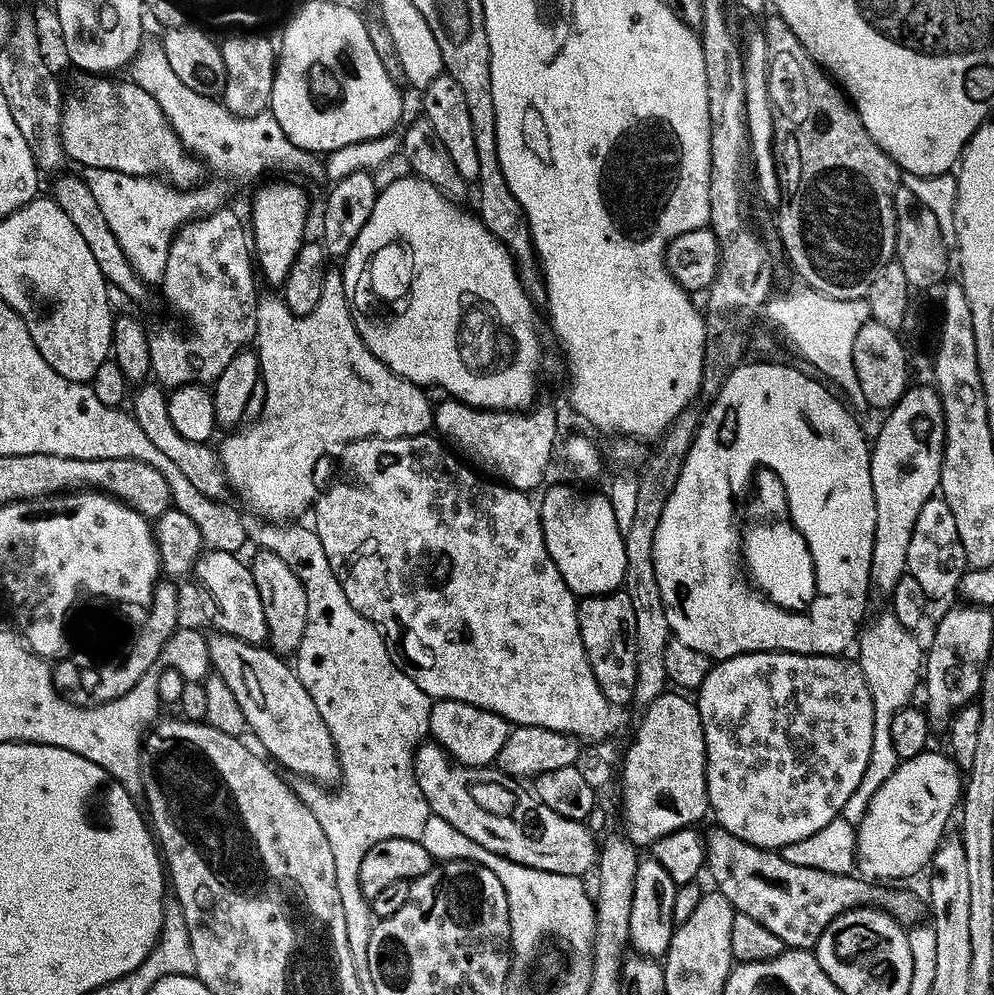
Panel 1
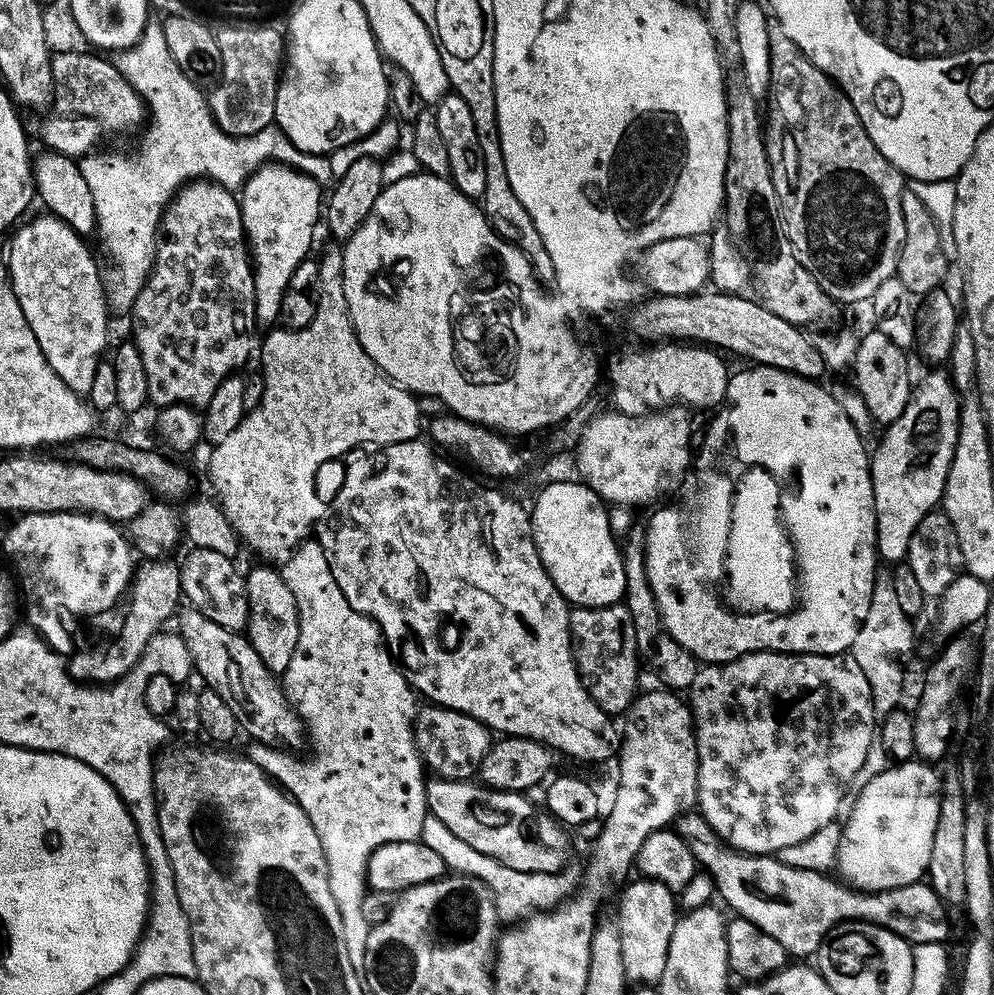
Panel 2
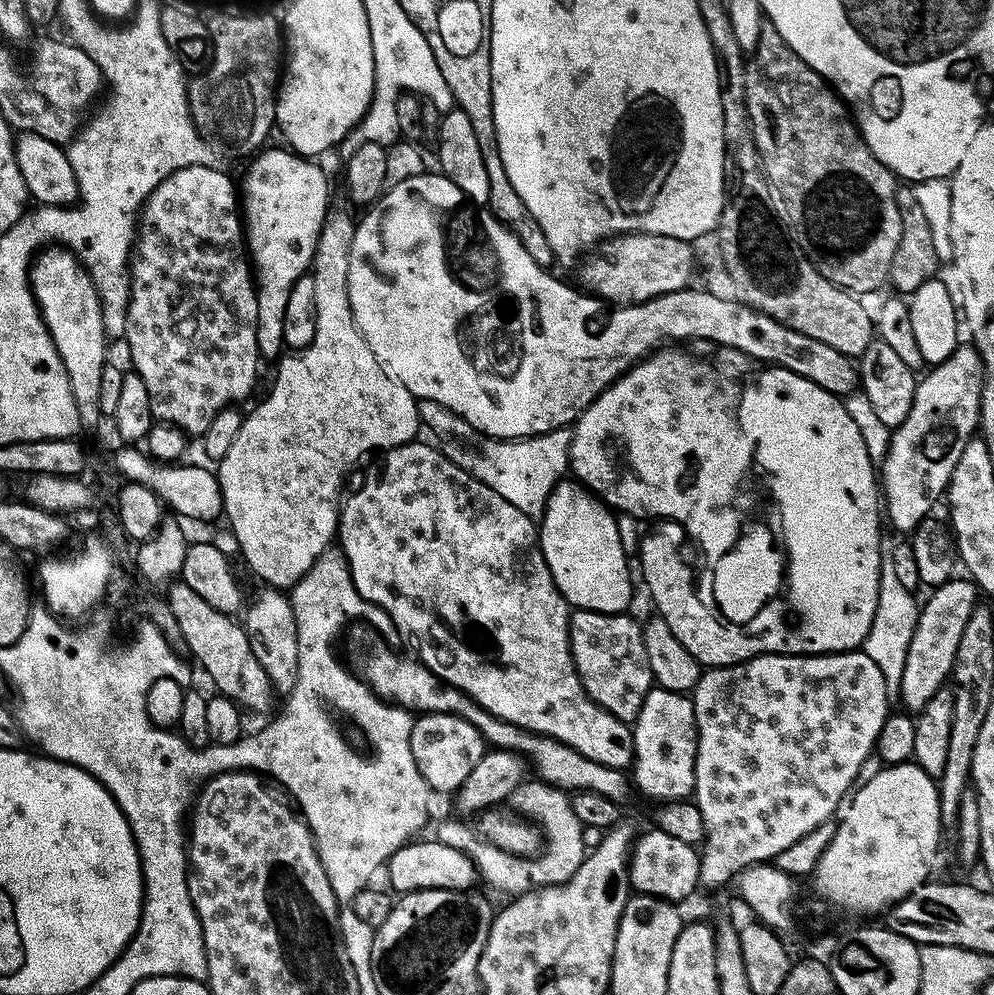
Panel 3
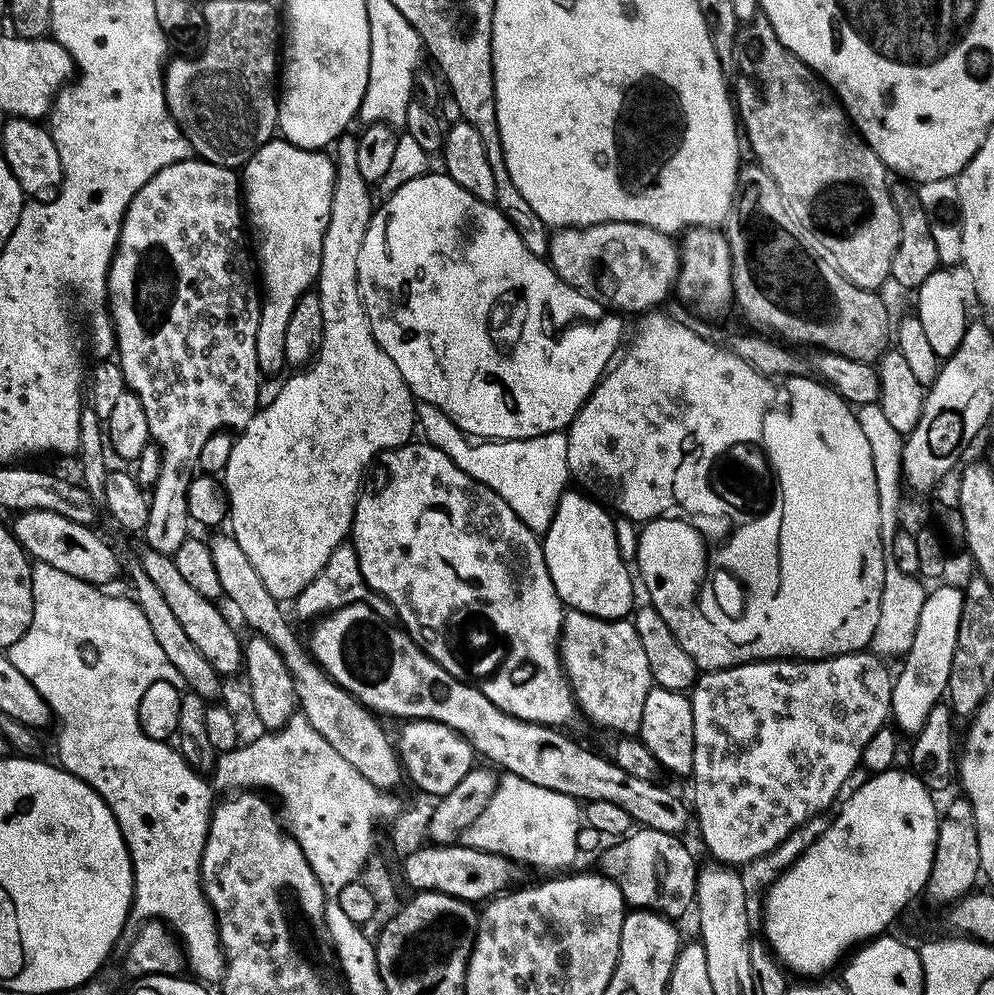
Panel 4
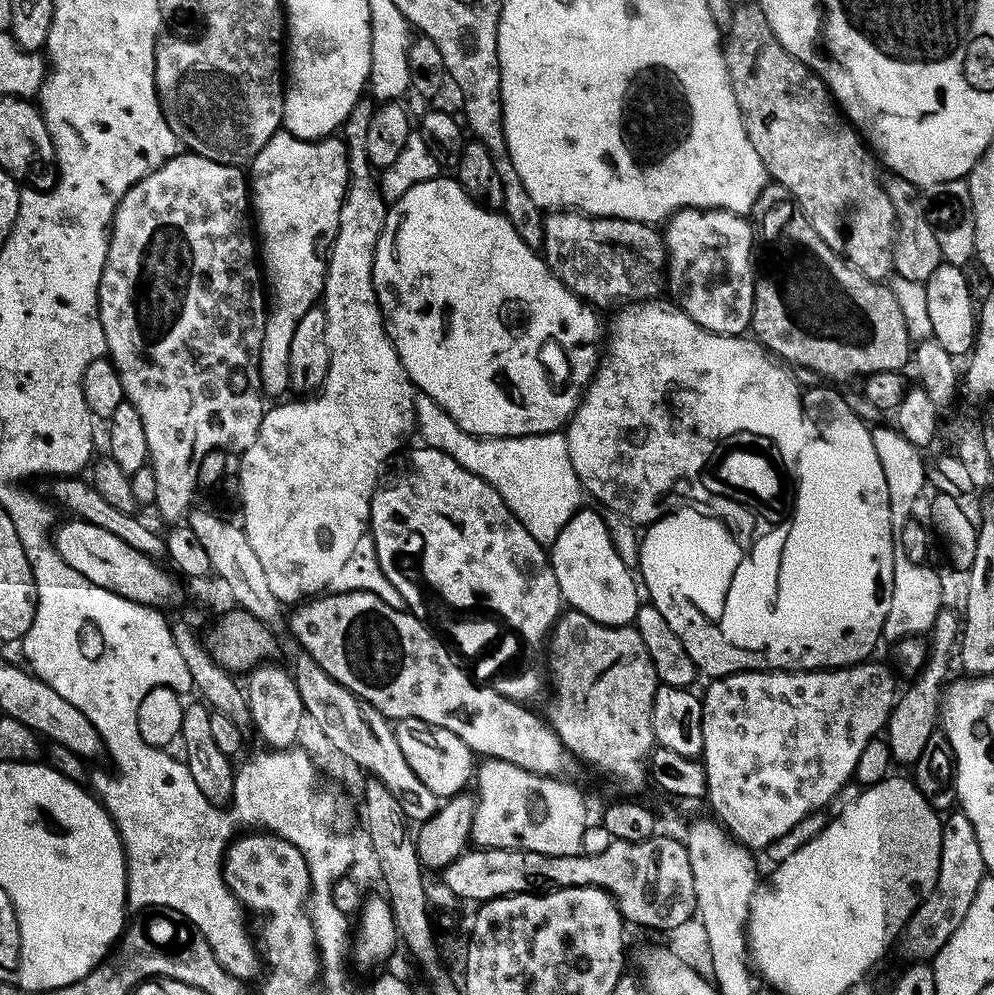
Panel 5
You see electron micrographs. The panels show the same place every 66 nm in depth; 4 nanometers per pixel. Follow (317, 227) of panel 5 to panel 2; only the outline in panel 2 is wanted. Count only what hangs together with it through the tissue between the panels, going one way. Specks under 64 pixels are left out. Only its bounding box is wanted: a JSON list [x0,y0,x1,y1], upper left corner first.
[239,162,322,326]

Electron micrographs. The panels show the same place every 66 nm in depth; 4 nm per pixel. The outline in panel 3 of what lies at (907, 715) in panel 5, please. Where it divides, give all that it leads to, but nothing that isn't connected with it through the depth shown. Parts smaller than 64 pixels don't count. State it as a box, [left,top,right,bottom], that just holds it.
[899,579,978,713]

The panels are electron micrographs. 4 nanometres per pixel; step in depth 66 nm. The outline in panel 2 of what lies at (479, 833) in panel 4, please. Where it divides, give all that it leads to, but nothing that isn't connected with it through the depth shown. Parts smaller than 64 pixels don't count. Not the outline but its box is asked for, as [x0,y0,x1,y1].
[422,818,582,922]

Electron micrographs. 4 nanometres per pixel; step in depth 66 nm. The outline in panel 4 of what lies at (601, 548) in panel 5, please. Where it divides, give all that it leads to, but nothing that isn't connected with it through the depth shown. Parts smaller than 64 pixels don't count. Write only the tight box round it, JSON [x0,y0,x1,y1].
[542,490,634,620]

